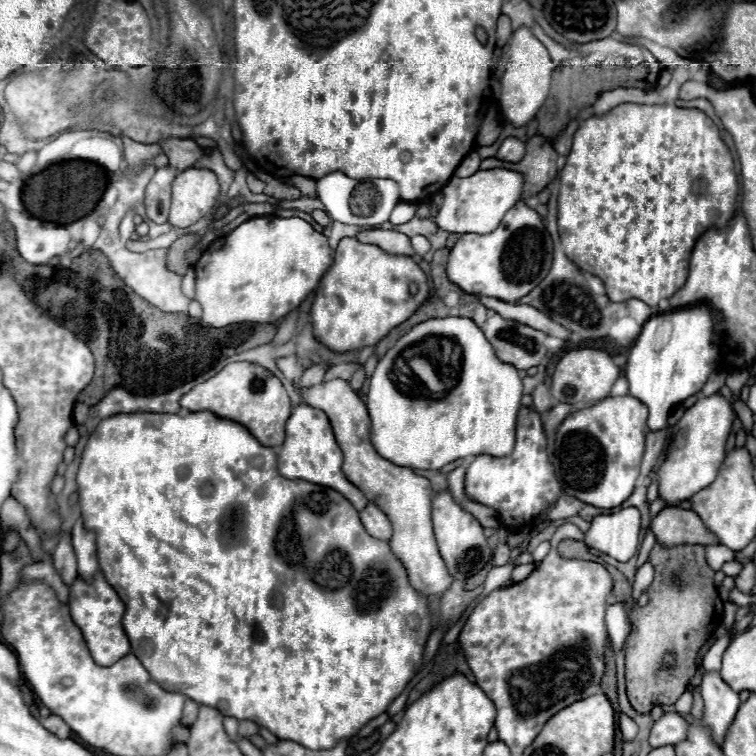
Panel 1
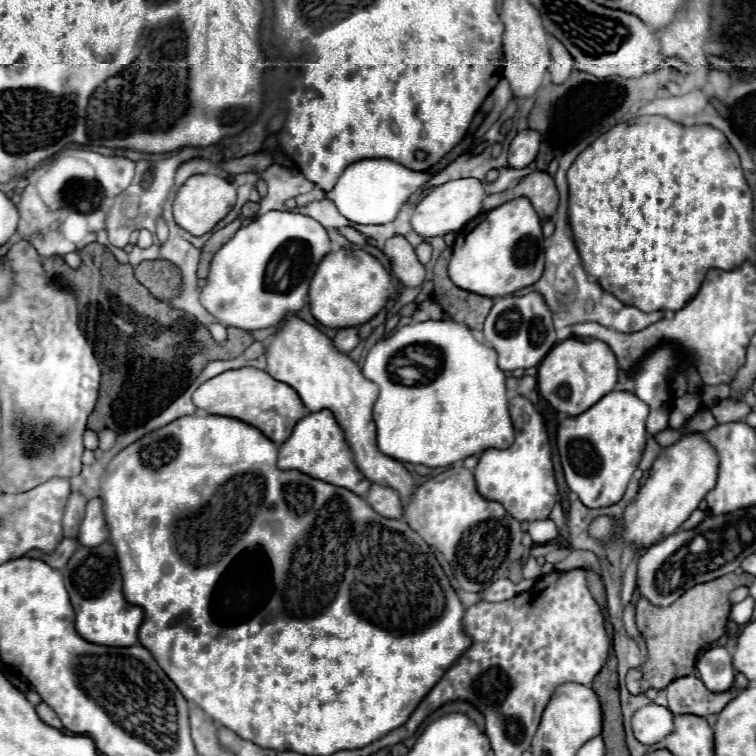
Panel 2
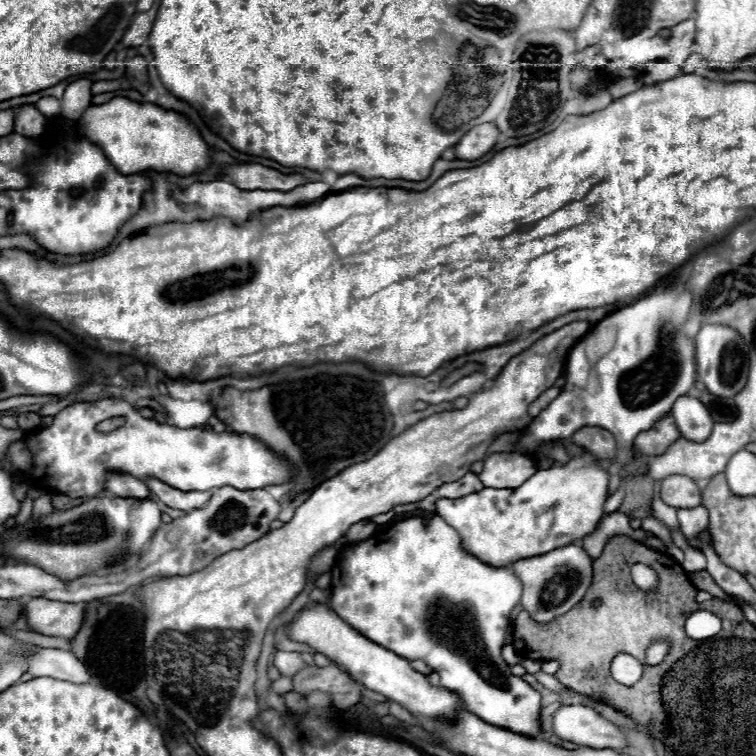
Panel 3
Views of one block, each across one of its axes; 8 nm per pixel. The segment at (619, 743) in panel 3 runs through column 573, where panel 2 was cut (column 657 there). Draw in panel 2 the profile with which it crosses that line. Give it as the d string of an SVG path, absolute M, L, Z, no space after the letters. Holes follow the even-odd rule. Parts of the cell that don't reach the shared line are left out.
M658 704L642 706L632 716L632 732L638 742L652 746L664 740L674 730L672 718L674 714L664 706L658 706Z

